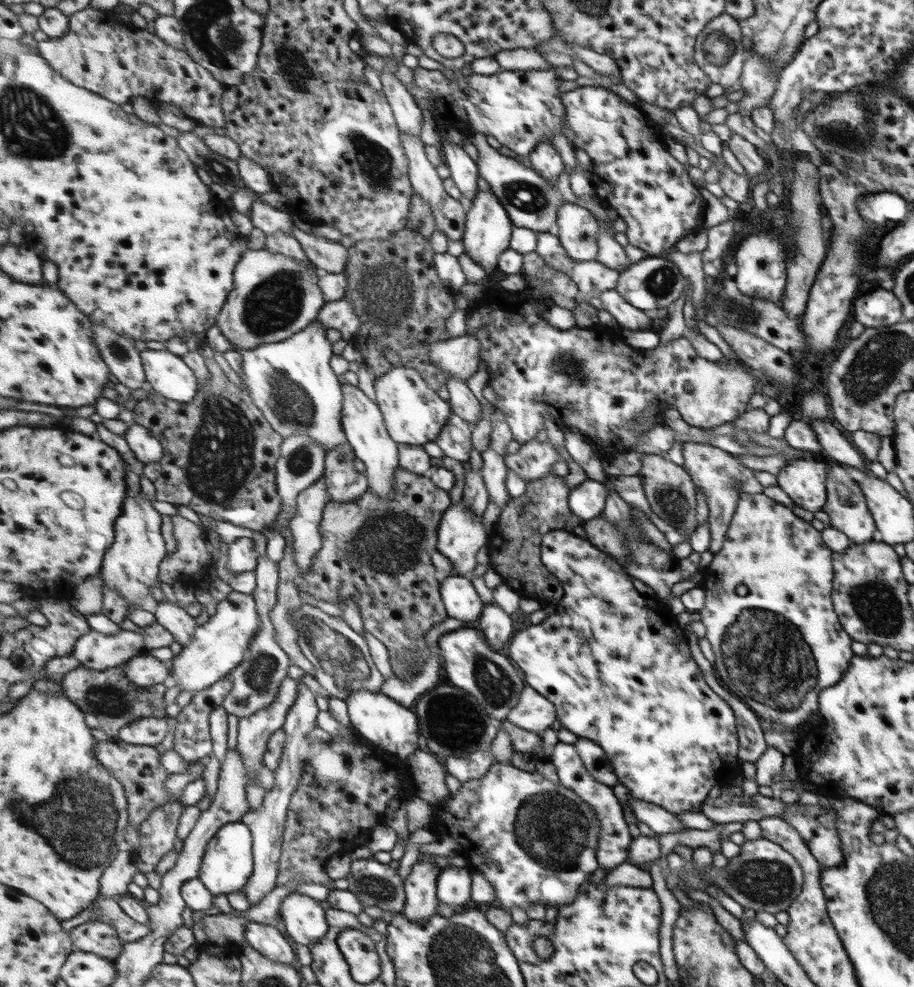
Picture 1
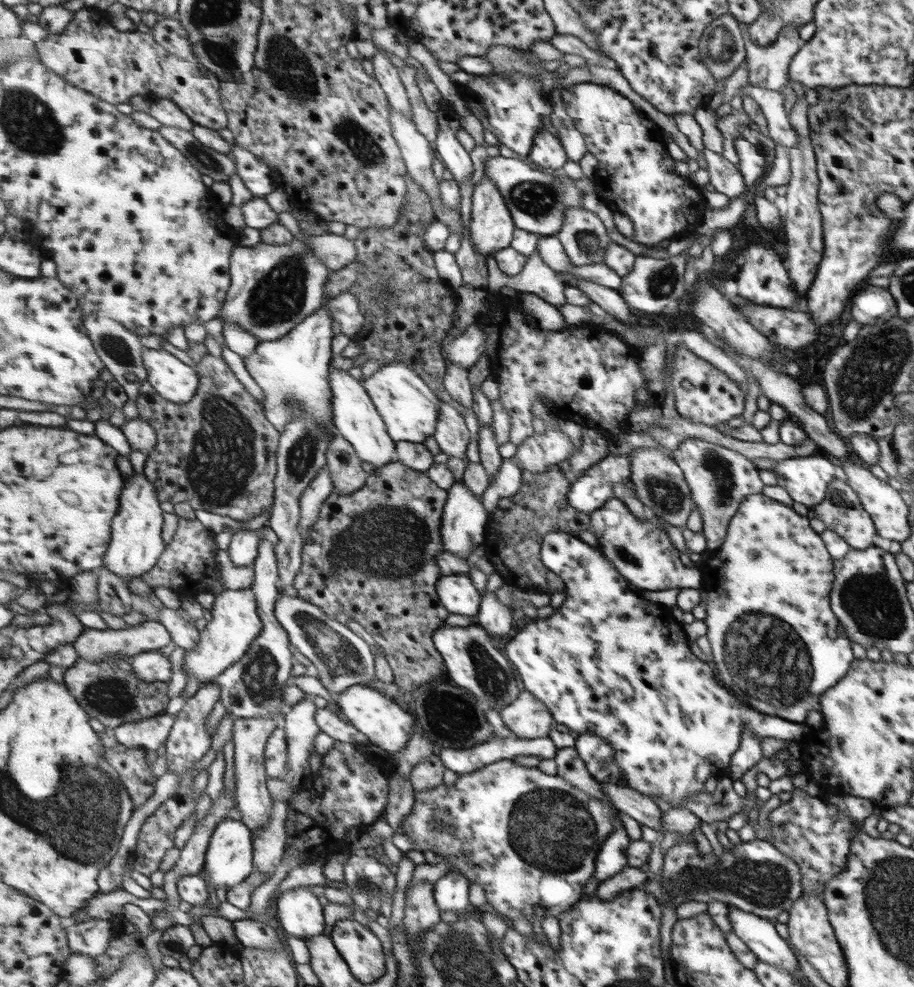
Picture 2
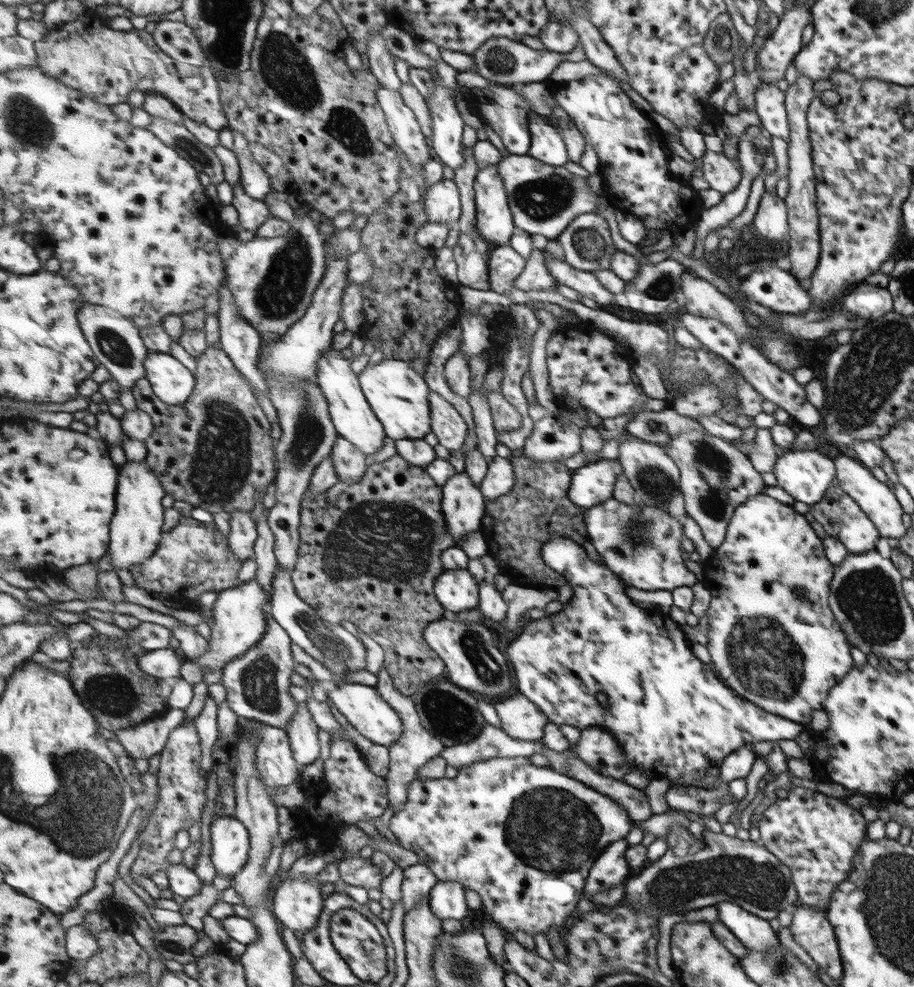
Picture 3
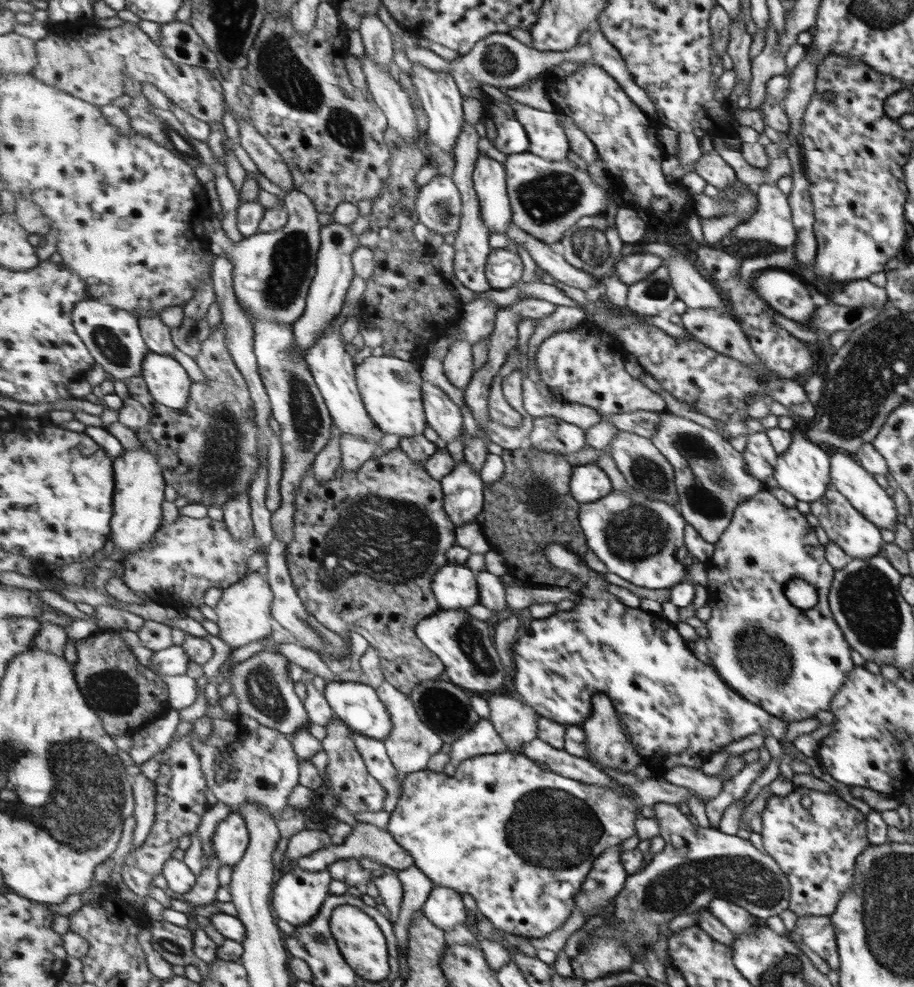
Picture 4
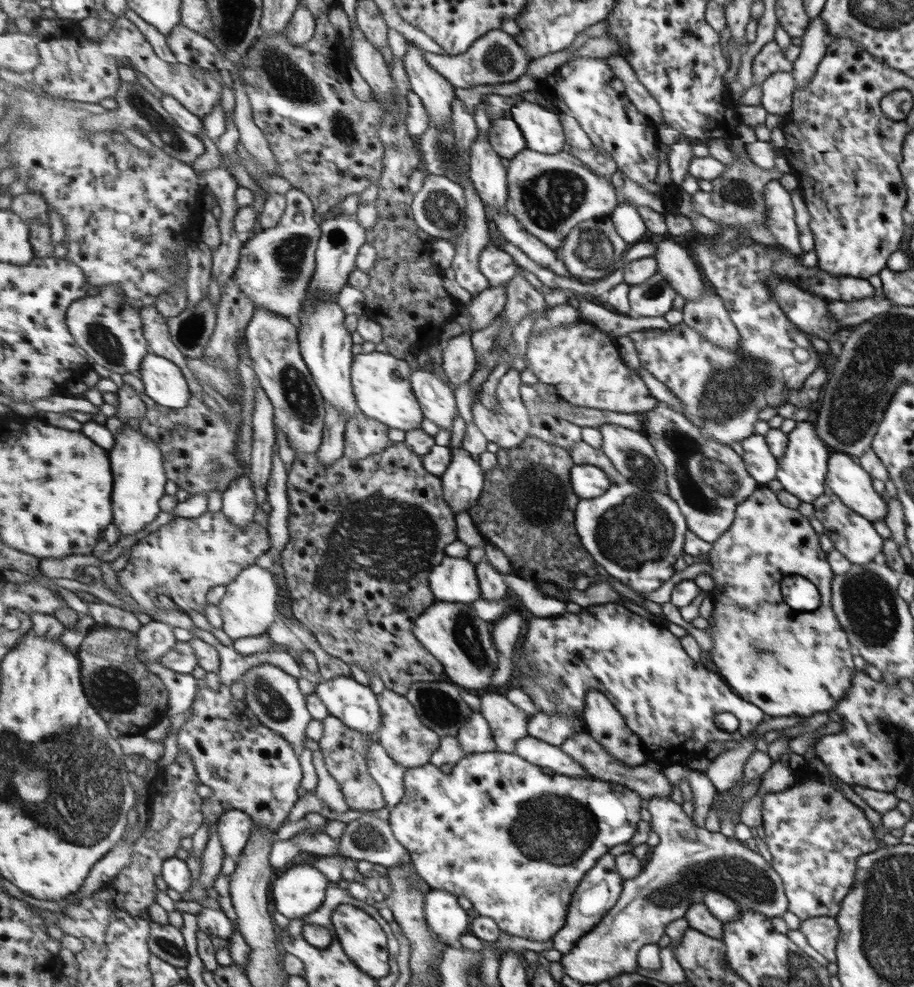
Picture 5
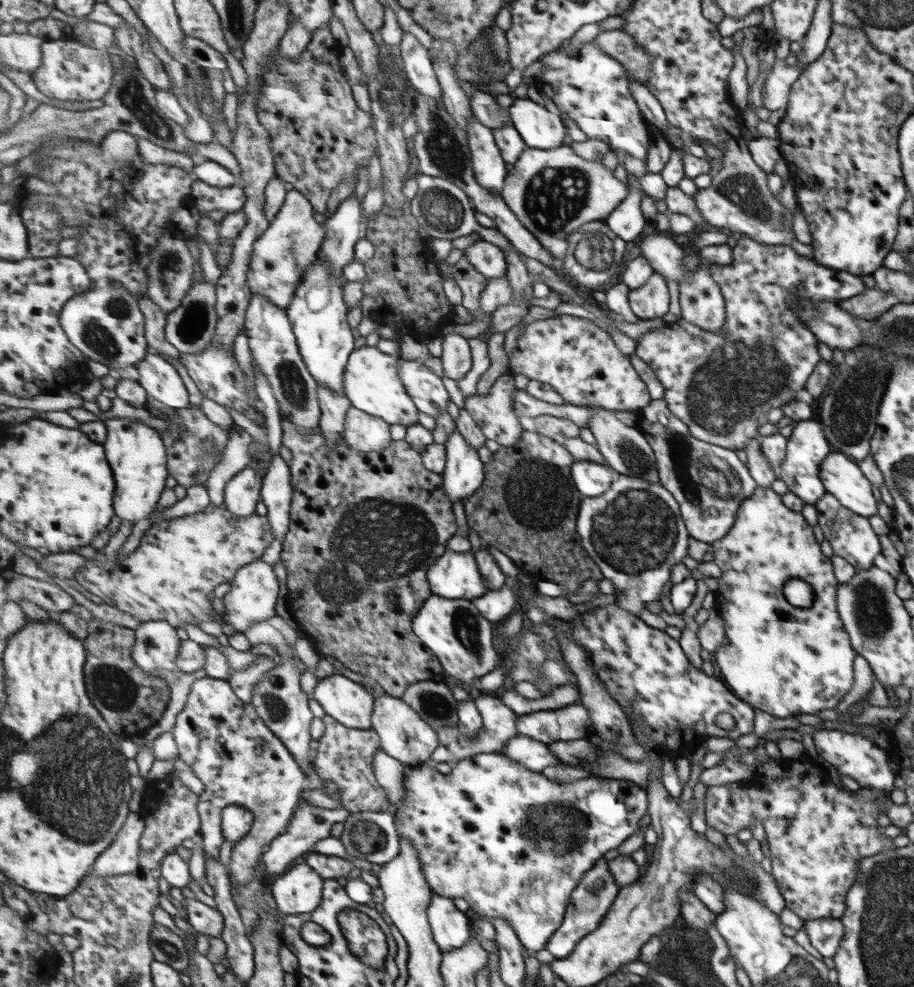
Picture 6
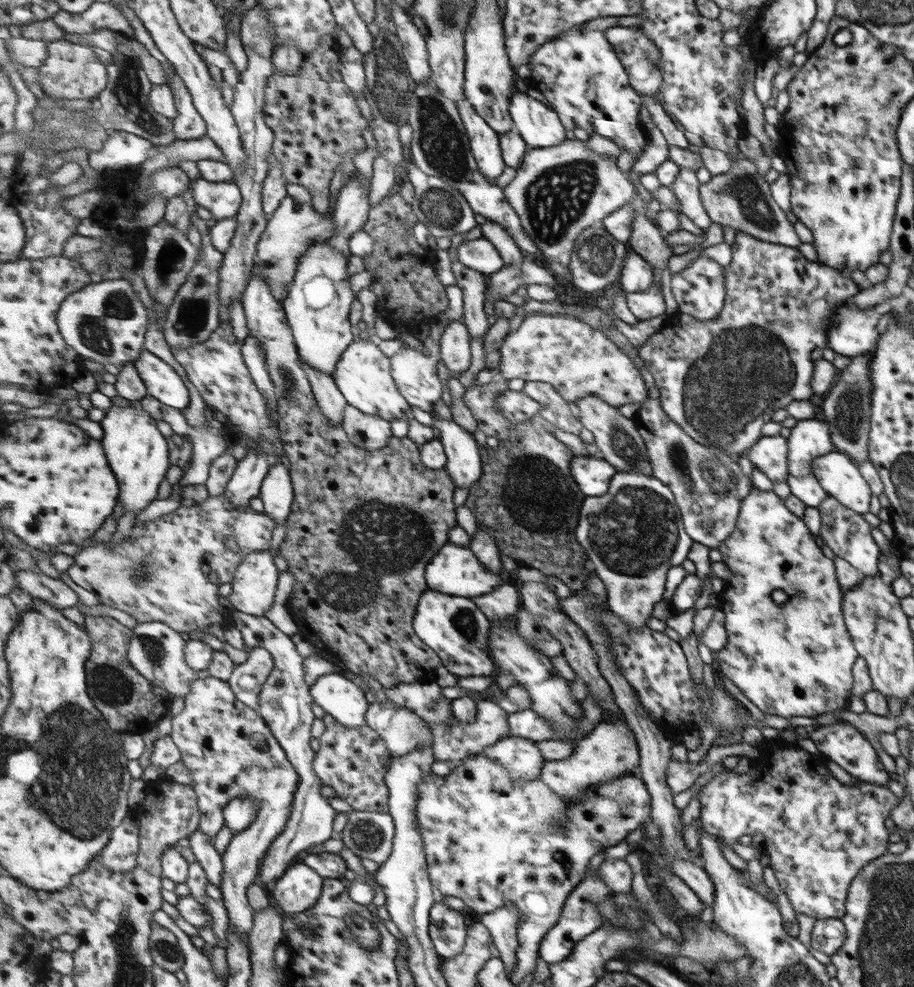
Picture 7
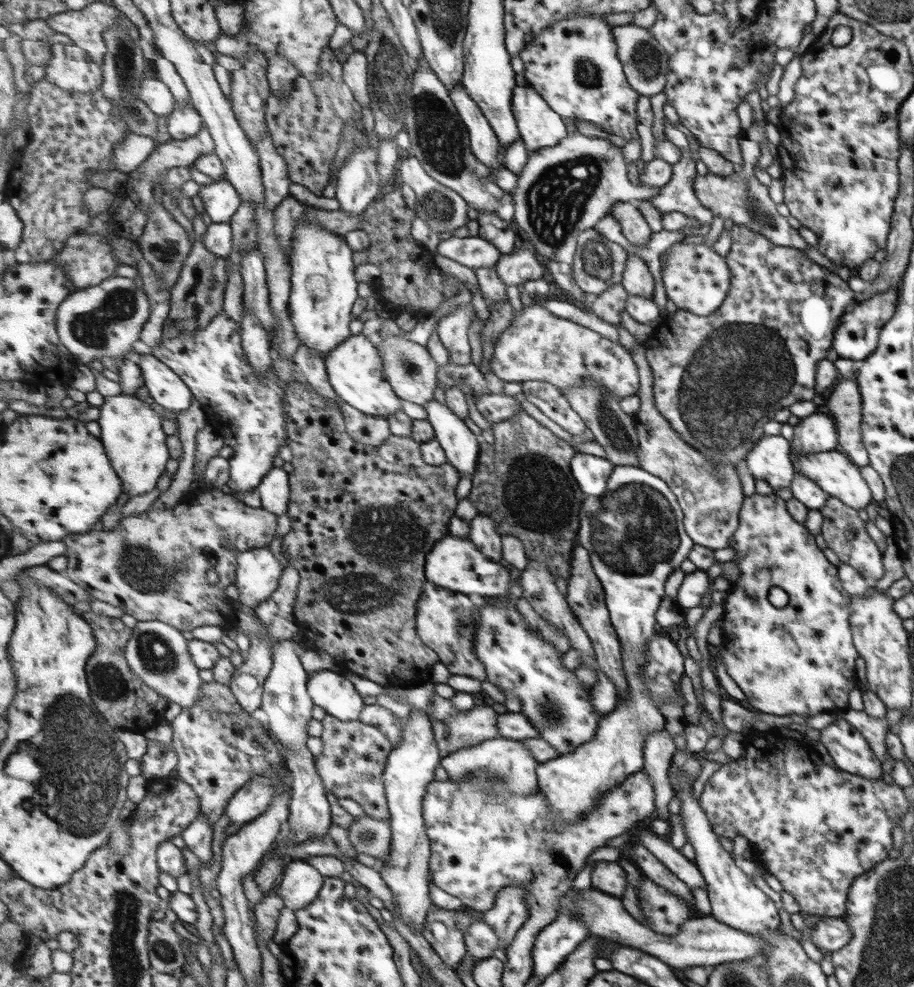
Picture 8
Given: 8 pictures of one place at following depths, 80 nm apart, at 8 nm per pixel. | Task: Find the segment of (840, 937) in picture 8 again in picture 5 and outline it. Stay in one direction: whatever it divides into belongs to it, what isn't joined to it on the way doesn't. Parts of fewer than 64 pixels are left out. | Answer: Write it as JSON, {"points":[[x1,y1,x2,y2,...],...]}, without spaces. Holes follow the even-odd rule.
{"points":[[814,917,811,919,801,920,798,931,805,937,807,944,819,953,829,963,835,963,835,946,837,936,839,936,839,927,833,917]]}

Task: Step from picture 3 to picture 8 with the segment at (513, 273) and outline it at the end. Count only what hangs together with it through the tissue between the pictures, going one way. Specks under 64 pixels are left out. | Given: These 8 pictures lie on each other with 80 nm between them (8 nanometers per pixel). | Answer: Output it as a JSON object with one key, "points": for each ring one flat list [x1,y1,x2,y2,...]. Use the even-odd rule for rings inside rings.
{"points":[[480,236,451,237,438,242,436,252,440,256,457,261,469,268,491,268,498,265,502,253,495,244]]}

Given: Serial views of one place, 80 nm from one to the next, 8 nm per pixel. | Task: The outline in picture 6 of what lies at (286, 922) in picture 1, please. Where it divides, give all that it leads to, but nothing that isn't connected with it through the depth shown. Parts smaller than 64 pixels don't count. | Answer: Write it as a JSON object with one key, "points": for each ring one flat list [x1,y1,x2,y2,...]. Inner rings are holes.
{"points":[[302,863,291,867,271,885,270,898,284,917,311,913,322,904,324,878]]}

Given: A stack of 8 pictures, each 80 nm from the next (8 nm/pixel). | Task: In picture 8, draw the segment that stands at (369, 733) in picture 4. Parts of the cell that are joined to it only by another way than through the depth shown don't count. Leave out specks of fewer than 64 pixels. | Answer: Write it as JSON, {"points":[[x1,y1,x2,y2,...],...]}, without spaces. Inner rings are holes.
{"points":[[332,670,309,674,308,691,317,706,343,722,359,721,366,708,353,682]]}

